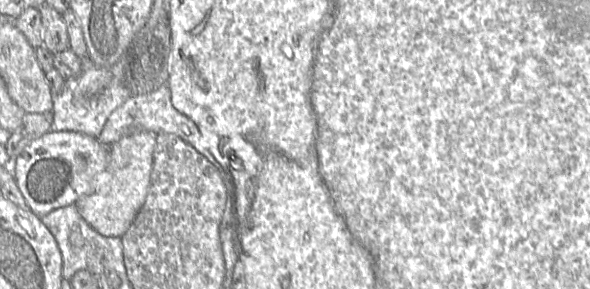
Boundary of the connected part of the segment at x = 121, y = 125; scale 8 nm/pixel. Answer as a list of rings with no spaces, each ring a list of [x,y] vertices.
[[[162,85],[156,91],[137,97],[130,97],[108,117],[98,141],[104,145],[111,145],[119,141],[123,136],[134,131],[150,131],[156,134],[172,133],[177,135],[183,141],[191,145],[196,151],[204,156],[212,165],[214,165],[225,184],[231,187],[231,180],[226,170],[215,160],[210,151],[204,145],[203,138],[197,125],[184,114],[177,111],[172,103],[168,85]]]

